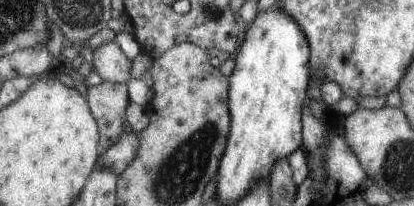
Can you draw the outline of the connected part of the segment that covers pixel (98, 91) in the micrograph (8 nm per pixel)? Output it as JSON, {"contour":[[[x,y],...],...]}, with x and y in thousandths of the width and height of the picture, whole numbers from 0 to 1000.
{"contour":[[[251,393],[208,432],[215,539],[242,617],[242,689],[251,709],[271,704],[297,646],[302,519],[312,495],[304,408],[275,408]]]}

